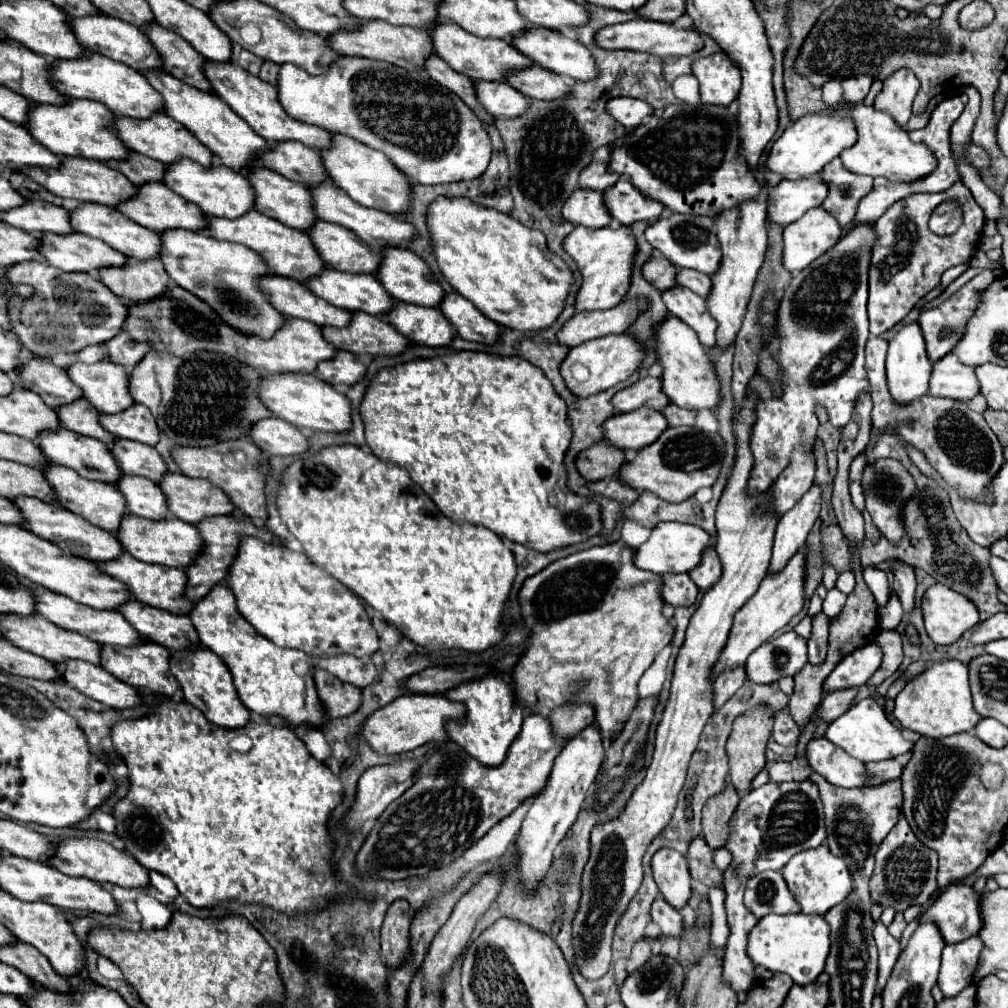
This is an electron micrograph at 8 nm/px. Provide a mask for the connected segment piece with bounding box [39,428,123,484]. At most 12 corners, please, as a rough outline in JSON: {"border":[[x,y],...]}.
{"border":[[71,432],[39,436],[43,454],[95,482],[123,470],[111,446]]}

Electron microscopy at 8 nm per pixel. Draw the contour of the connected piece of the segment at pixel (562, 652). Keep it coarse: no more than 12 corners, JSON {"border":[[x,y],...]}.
{"border":[[623,540],[519,592],[527,710],[575,698],[613,742],[673,638]]}

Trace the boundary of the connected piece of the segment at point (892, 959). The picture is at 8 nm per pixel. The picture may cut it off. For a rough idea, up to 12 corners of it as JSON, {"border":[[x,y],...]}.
{"border":[[883,922],[875,924],[875,942],[879,948],[881,994],[901,948],[887,932]]}

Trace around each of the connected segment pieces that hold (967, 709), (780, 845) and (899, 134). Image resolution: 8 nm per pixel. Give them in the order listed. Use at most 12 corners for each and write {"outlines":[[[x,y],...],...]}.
{"outlines":[[[937,662],[897,694],[903,728],[933,740],[969,732],[967,666]],[[767,782],[739,802],[727,850],[723,978],[757,980],[745,882],[825,840],[817,784]],[[849,104],[859,132],[841,152],[855,174],[895,184],[937,168],[931,148],[885,112]]]}

